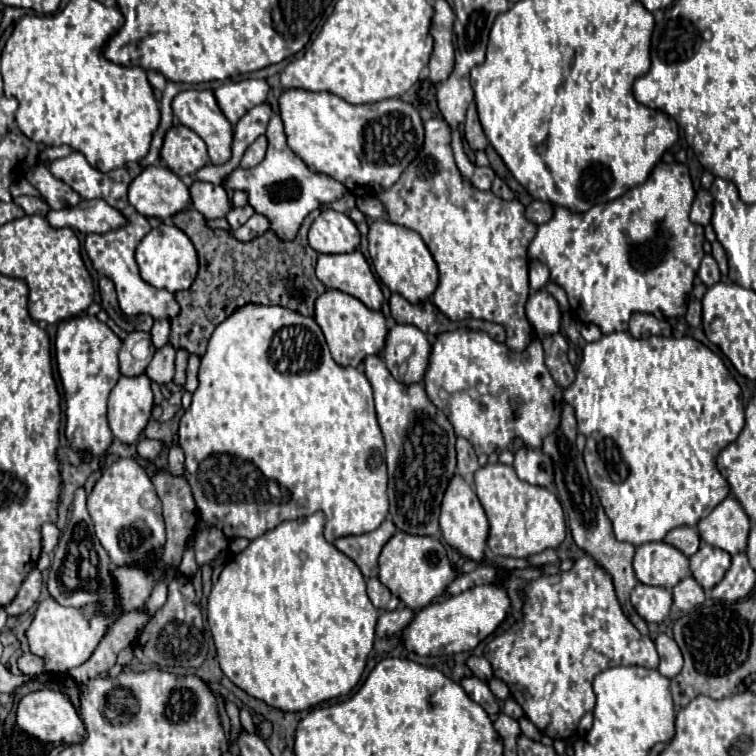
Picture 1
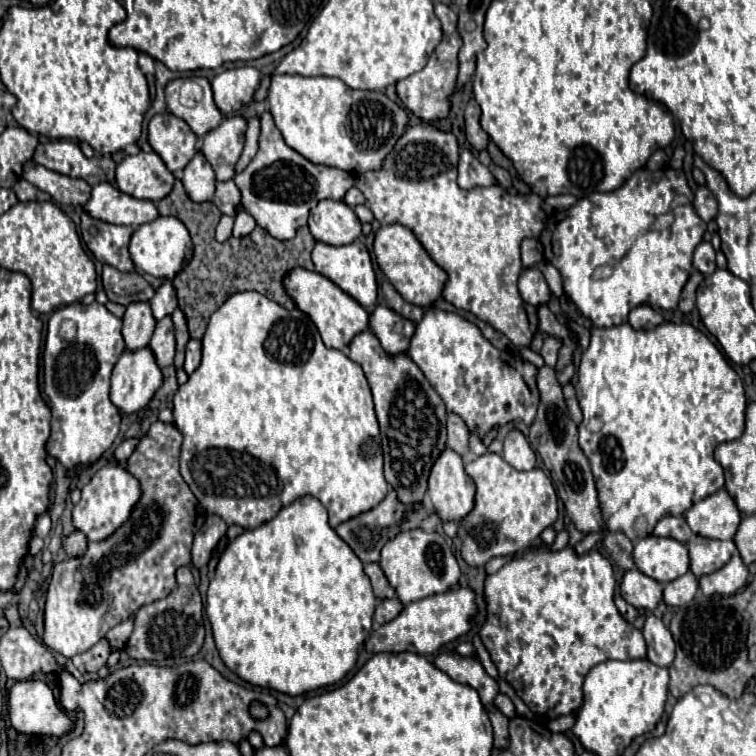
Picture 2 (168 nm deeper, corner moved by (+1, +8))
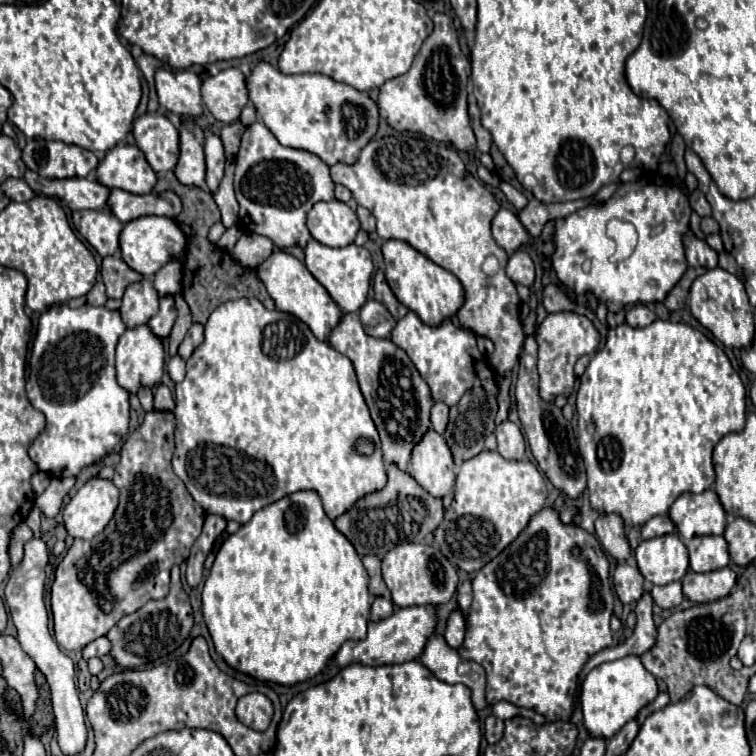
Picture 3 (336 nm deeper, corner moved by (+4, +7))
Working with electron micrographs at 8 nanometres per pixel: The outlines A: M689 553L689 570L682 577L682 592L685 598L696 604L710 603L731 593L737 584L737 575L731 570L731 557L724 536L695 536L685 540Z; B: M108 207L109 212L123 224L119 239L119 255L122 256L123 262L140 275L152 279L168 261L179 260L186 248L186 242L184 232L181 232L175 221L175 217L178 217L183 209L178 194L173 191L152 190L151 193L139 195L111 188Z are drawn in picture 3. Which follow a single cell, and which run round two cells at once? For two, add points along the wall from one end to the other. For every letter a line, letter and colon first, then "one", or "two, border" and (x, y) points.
A: two, border (728, 566), (716, 568), (708, 572), (689, 570)
B: two, border (174, 219), (165, 215), (145, 214), (132, 218), (123, 224)

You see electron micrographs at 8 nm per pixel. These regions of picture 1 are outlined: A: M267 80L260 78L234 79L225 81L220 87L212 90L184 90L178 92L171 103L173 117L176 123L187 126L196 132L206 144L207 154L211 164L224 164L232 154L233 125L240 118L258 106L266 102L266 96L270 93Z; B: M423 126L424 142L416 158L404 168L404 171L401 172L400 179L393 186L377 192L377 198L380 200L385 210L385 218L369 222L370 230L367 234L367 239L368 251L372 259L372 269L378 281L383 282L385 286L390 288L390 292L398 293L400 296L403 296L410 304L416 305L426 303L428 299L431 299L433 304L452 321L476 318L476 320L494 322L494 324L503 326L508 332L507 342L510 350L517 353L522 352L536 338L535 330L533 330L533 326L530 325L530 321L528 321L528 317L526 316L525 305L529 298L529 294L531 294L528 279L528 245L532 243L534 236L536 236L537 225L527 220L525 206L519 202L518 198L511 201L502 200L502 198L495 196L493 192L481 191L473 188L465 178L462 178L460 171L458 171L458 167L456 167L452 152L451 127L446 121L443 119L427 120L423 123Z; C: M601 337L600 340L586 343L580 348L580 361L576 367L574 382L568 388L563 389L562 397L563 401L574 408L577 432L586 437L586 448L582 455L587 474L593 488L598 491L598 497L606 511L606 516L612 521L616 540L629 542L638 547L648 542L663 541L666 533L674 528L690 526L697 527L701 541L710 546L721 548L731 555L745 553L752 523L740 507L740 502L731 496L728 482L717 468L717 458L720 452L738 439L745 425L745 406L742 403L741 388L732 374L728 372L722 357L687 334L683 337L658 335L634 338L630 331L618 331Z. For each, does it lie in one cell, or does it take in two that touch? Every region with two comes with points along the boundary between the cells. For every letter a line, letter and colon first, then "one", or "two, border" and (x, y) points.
A: two, border (213, 91), (217, 106), (227, 120), (233, 124)
B: two, border (385, 218), (413, 229), (429, 251), (439, 276), (439, 282), (431, 298)
C: two, border (730, 495), (720, 501), (697, 526)

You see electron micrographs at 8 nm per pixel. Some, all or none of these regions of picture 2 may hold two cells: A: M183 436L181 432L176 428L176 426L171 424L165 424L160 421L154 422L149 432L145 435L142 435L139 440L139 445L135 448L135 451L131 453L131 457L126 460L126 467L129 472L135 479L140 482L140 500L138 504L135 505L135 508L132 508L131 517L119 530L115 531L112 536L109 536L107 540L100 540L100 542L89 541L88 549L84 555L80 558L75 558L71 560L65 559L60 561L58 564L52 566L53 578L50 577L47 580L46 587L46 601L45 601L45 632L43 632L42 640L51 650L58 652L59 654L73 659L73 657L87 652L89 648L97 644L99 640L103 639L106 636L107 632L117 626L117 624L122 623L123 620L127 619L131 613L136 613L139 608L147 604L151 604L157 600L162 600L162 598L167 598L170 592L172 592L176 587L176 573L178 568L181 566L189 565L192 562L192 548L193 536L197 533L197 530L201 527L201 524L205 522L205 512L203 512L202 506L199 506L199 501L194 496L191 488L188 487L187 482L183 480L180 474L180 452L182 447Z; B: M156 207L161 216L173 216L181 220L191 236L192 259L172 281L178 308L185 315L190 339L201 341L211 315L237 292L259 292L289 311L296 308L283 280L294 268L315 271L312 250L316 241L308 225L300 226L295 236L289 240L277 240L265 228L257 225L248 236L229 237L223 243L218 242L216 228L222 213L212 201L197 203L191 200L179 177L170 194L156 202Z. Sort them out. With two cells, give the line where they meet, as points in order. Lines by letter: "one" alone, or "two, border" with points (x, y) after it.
A: one
B: one

